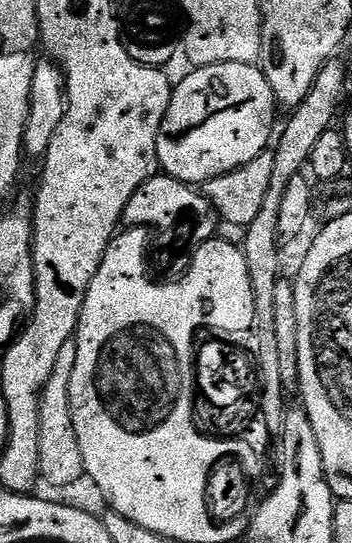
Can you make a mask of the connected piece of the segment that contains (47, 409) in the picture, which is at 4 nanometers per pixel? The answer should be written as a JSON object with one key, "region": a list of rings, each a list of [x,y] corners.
{"region":[[[76,341],[63,344],[59,351],[59,360],[41,389],[41,476],[55,485],[74,483],[86,475],[83,464],[83,452],[79,452],[79,440],[75,436],[75,424],[71,420],[71,372],[75,368]]]}

